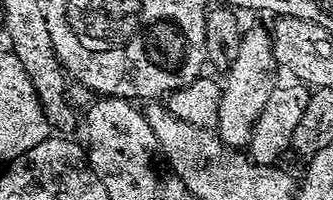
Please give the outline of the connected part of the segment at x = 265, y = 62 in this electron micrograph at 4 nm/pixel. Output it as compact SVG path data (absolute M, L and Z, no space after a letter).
M247 29L245 31L245 33L243 33L243 35L242 35L242 43L240 44L240 48L238 49L237 56L234 58L234 65L230 67L230 69L227 71L227 74L225 75L225 78L227 77L226 78L226 86L225 86L225 82L224 82L224 89L221 91L221 94L219 95L218 112L217 112L218 124L216 127L216 133L225 147L228 147L228 148L229 148L229 146L232 148L238 148L240 146L245 147L249 143L251 128L252 128L255 120L258 118L259 112L261 112L263 110L264 104L266 104L268 102L268 96L270 95L270 91L272 89L272 84L271 83L269 84L270 73L272 73L273 70L276 70L276 63L274 60L274 53L272 53L272 51L270 51L270 35L269 35L269 33L267 33L267 31L265 29L250 30L250 31Z

